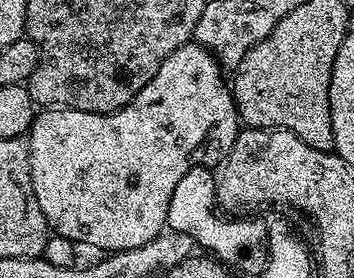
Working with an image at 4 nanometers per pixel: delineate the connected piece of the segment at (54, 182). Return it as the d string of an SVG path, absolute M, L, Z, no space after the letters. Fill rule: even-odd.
M190 40L175 52L171 52L171 56L167 56L163 60L163 64L159 64L159 72L155 72L155 76L150 82L122 110L116 110L113 114L92 114L82 110L42 109L33 119L33 124L30 126L27 135L27 141L29 144L31 184L35 192L35 200L43 212L45 221L49 224L50 231L54 235L63 237L74 244L86 242L87 245L101 250L100 252L116 252L139 248L162 233L166 229L168 205L171 201L171 194L175 189L175 184L193 166L216 167L222 161L223 155L232 148L233 142L237 138L239 129L237 106L233 103L233 96L230 87L227 85L226 75L224 78L221 73L223 73L223 67L214 58L213 53L197 45L196 41Z

